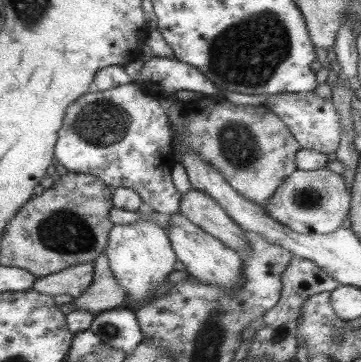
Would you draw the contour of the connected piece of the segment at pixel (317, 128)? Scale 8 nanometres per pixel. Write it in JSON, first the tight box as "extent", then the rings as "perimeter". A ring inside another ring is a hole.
{"extent":[263,92,341,155],"perimeter":[[[313,92],[309,94],[283,93],[267,96],[263,106],[272,110],[274,115],[281,119],[299,148],[325,155],[337,150],[341,129],[338,129],[338,118],[330,99],[321,99]]]}

